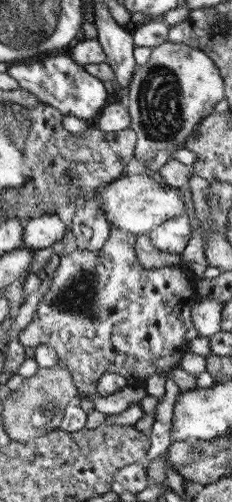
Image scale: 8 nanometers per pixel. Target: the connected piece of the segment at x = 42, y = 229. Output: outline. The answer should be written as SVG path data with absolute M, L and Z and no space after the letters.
M40 213L23 222L24 246L29 250L51 247L67 234L67 225L56 213Z

